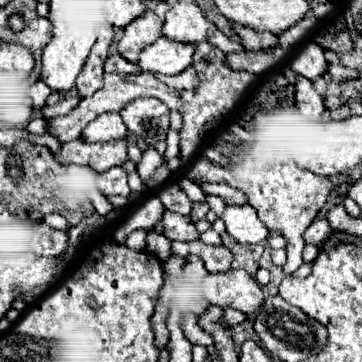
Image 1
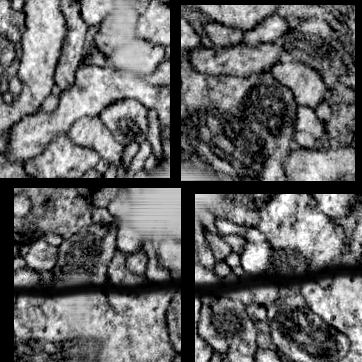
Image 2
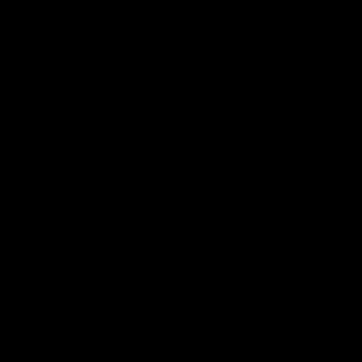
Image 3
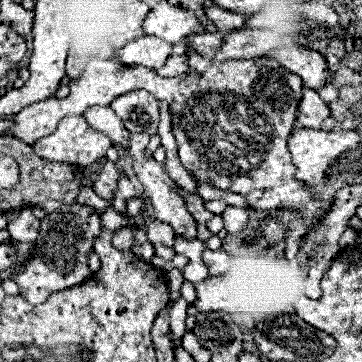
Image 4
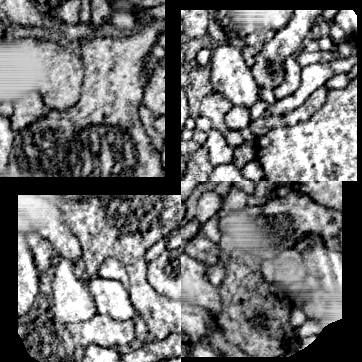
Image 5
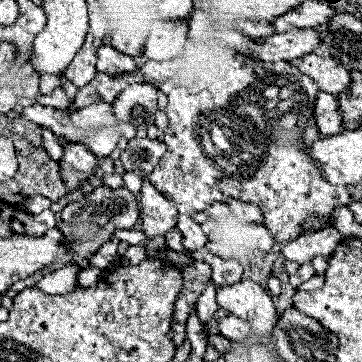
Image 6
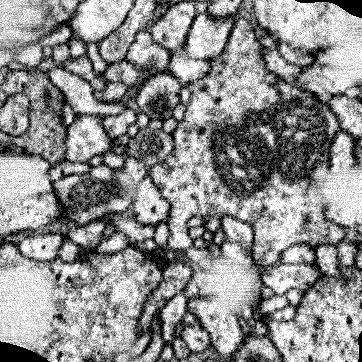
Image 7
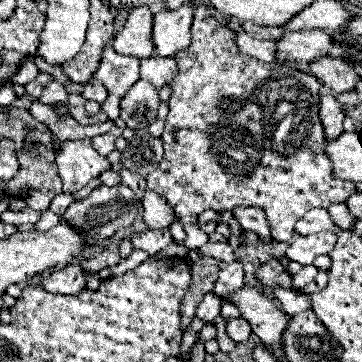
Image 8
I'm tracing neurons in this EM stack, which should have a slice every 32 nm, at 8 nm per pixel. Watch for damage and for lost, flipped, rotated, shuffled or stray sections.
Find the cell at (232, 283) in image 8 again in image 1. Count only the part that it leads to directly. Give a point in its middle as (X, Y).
(218, 258)

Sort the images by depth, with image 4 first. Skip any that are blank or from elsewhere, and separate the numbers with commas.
4, 2, 5, 1, 6, 7, 8

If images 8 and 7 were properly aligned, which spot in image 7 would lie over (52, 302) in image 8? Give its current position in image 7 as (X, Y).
(25, 265)

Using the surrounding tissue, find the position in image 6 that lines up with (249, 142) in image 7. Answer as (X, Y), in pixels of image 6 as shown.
(237, 126)

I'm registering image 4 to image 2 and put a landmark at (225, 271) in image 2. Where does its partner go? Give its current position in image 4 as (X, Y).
(210, 235)

